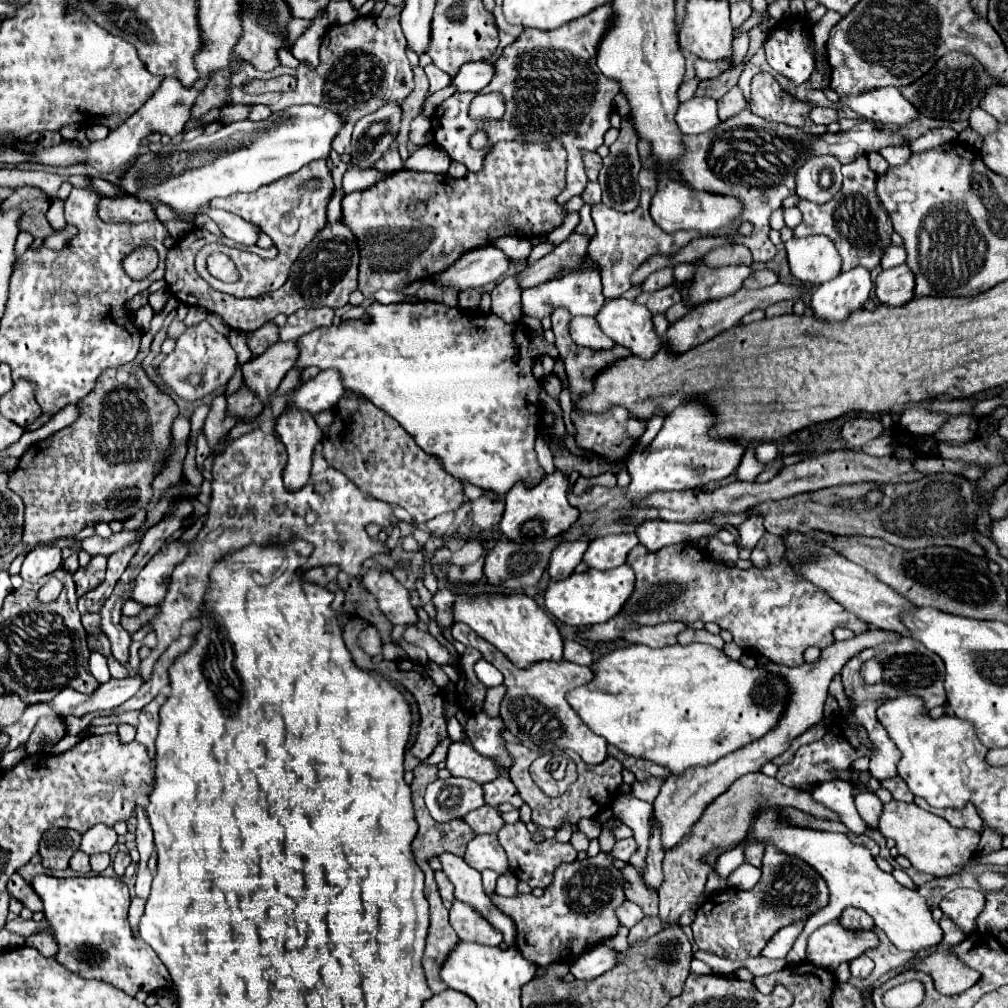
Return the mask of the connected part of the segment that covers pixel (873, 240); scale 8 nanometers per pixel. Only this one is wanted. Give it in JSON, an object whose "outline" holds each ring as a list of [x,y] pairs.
{"outline":[[[858,156],[852,164],[842,166],[842,174],[844,174],[844,186],[830,202],[820,206],[808,200],[798,202],[798,208],[804,214],[804,218],[798,224],[798,228],[794,228],[794,236],[802,238],[810,234],[826,234],[828,238],[834,240],[842,256],[842,272],[848,272],[856,266],[874,270],[880,264],[886,248],[892,244],[890,236],[894,232],[888,212],[874,192],[876,174],[870,170],[866,156]]]}

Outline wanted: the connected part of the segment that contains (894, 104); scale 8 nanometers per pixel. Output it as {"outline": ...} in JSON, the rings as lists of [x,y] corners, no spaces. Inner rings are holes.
{"outline":[[[874,88],[860,96],[840,96],[840,102],[856,114],[880,124],[906,124],[918,116],[916,108],[898,92],[898,88]]]}

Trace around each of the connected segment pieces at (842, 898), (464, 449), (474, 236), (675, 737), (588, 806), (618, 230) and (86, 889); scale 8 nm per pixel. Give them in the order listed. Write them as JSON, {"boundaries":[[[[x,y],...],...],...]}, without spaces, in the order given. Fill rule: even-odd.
{"boundaries":[[[[768,806],[760,808],[756,816],[752,818],[752,824],[748,828],[748,838],[740,846],[732,848],[728,854],[722,854],[720,860],[716,862],[716,874],[720,878],[726,878],[732,870],[736,870],[744,862],[744,850],[748,844],[762,844],[762,846],[776,846],[780,852],[788,856],[796,856],[816,868],[820,876],[826,880],[828,890],[830,890],[830,902],[826,908],[818,910],[812,918],[808,918],[802,934],[794,942],[792,950],[786,956],[786,962],[790,966],[802,964],[804,962],[804,944],[808,936],[820,928],[822,924],[828,924],[840,916],[840,912],[848,906],[862,908],[866,910],[876,926],[886,932],[886,936],[894,942],[896,948],[900,950],[912,950],[918,952],[922,948],[928,948],[932,944],[938,944],[942,940],[942,928],[932,920],[930,908],[926,904],[926,898],[922,898],[918,892],[904,888],[894,880],[892,874],[880,870],[876,864],[874,856],[870,854],[868,848],[854,844],[846,834],[836,834],[836,832],[822,832],[822,830],[812,830],[812,828],[796,828],[794,824],[788,824],[788,820],[780,820],[780,808]]],[[[372,302],[366,312],[370,314],[370,322],[362,320],[344,320],[340,326],[332,328],[318,328],[312,332],[306,332],[300,338],[300,356],[296,358],[296,368],[308,368],[308,366],[318,366],[320,370],[338,370],[340,380],[348,390],[362,392],[372,404],[394,416],[394,420],[400,422],[400,426],[406,428],[406,432],[416,440],[416,444],[434,456],[440,456],[446,472],[456,476],[458,480],[468,480],[474,486],[482,490],[492,490],[496,494],[506,494],[518,480],[524,480],[528,484],[536,484],[542,480],[544,470],[540,468],[534,452],[534,440],[536,440],[536,414],[540,412],[540,404],[536,400],[538,396],[538,380],[532,374],[532,358],[528,354],[528,344],[516,344],[514,334],[522,332],[522,326],[516,324],[506,324],[502,318],[494,314],[468,314],[460,316],[458,308],[448,308],[444,304],[434,304],[434,302],[420,302],[420,304],[410,304],[410,302],[398,302],[398,304],[378,304]]],[[[500,142],[494,144],[484,160],[480,172],[468,172],[464,178],[452,178],[448,174],[412,172],[398,170],[384,176],[374,186],[344,196],[342,222],[356,236],[360,248],[358,266],[358,290],[364,298],[372,298],[376,290],[404,292],[412,282],[436,276],[454,264],[462,254],[492,244],[496,238],[516,234],[522,238],[544,236],[554,228],[562,226],[566,218],[564,206],[556,204],[556,196],[564,190],[566,176],[566,150],[560,142],[548,144],[522,144],[522,142]],[[412,198],[420,198],[428,204],[428,214],[422,220],[412,220],[406,206]]],[[[640,644],[622,646],[594,660],[592,674],[594,678],[588,684],[568,692],[568,704],[594,734],[606,738],[630,756],[652,760],[668,768],[672,776],[682,776],[688,768],[714,764],[718,758],[764,736],[776,726],[788,696],[778,676],[762,668],[748,670],[740,662],[724,656],[722,650],[706,644],[674,644],[656,650]]],[[[506,742],[504,744],[508,748],[508,752],[512,752],[512,768],[510,768],[510,780],[514,782],[514,786],[518,788],[522,800],[532,808],[532,822],[540,824],[540,826],[546,826],[546,828],[560,828],[566,820],[570,824],[576,824],[580,818],[592,818],[596,812],[600,812],[604,806],[608,808],[610,802],[616,798],[616,788],[618,784],[622,782],[622,764],[616,760],[616,758],[610,758],[596,764],[596,766],[590,766],[590,764],[584,764],[580,758],[576,760],[578,764],[578,780],[574,784],[570,784],[570,788],[558,796],[558,798],[550,798],[546,796],[538,786],[536,782],[530,778],[528,774],[528,766],[540,756],[540,752],[536,750],[528,750],[528,748],[522,748],[520,744],[512,744],[512,742]]],[[[644,168],[638,176],[640,188],[642,188],[642,198],[636,210],[632,212],[616,212],[614,208],[600,204],[592,206],[592,220],[596,224],[596,234],[588,246],[590,258],[602,268],[602,284],[604,284],[604,296],[606,300],[618,298],[624,294],[628,288],[632,288],[632,274],[654,254],[664,254],[672,256],[674,254],[674,244],[678,248],[686,246],[694,234],[692,232],[676,232],[676,234],[666,234],[660,232],[660,228],[652,222],[648,214],[650,198],[656,192],[656,172],[654,168]]],[[[38,874],[30,884],[44,904],[44,918],[58,942],[58,952],[54,956],[58,964],[82,978],[114,984],[114,988],[128,996],[134,996],[138,990],[150,994],[158,988],[172,986],[170,974],[156,952],[146,942],[132,936],[128,924],[130,892],[120,878],[108,878],[102,874],[54,878]]]]}

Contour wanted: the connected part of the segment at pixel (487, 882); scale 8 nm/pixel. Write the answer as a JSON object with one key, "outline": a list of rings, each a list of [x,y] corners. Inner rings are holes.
{"outline":[[[492,870],[482,872],[482,884],[484,884],[484,892],[488,896],[492,896],[496,892],[496,878],[498,878],[498,874],[492,872]]]}

